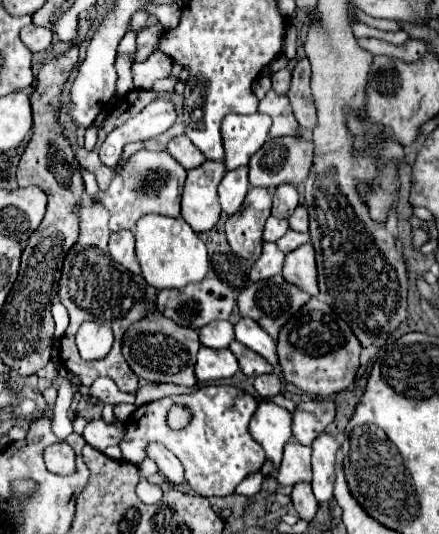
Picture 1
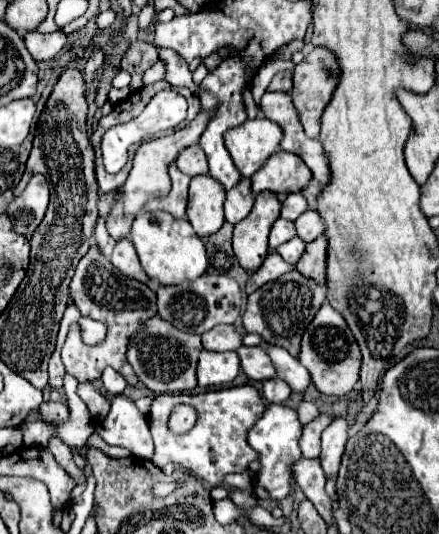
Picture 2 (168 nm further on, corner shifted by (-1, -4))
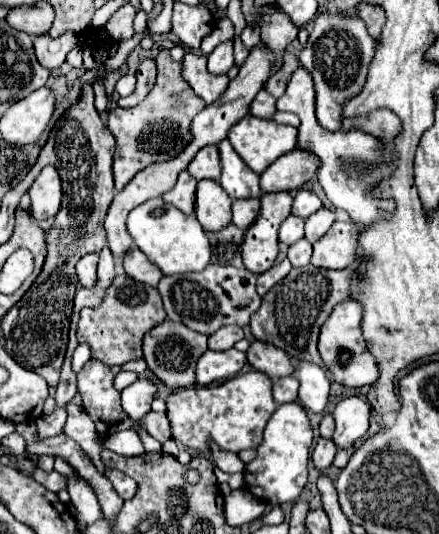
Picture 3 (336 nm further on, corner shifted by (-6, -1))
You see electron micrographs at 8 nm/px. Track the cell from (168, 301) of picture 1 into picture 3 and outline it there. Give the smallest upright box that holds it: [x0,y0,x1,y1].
[158,264,260,336]

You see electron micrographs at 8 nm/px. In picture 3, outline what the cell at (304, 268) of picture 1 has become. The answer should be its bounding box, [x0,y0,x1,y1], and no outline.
[312,222,358,270]

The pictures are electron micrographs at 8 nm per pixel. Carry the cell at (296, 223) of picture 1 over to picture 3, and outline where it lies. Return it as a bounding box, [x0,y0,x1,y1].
[306,208,336,242]

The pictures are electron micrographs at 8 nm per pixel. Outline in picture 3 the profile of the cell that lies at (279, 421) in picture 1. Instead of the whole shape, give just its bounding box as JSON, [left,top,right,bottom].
[244,402,312,506]

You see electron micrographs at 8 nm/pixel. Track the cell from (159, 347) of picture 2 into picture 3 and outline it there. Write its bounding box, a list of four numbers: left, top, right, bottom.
[142,320,206,388]

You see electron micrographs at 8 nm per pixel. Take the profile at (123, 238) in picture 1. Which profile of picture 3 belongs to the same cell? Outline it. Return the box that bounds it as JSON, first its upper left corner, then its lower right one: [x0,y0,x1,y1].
[122,248,162,286]

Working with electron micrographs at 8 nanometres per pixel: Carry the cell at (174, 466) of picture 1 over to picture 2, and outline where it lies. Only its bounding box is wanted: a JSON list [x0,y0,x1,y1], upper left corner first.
[95,395,153,459]

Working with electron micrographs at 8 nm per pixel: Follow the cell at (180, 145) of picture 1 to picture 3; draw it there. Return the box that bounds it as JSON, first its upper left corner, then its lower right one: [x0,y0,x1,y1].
[188,146,220,180]

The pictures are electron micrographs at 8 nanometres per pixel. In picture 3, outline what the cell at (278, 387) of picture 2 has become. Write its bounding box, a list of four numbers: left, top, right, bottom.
[272,376,298,404]

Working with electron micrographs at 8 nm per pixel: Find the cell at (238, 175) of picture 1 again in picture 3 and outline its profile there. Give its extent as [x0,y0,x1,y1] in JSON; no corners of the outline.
[232,198,260,230]

